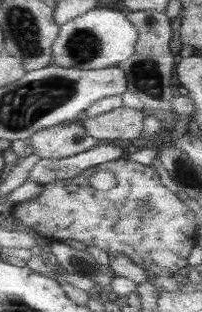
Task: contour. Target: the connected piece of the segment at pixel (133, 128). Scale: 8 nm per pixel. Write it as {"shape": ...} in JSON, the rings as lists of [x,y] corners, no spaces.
{"shape":[[[124,106],[96,117],[84,116],[84,127],[98,140],[130,142],[142,135],[144,117],[142,110]]]}

